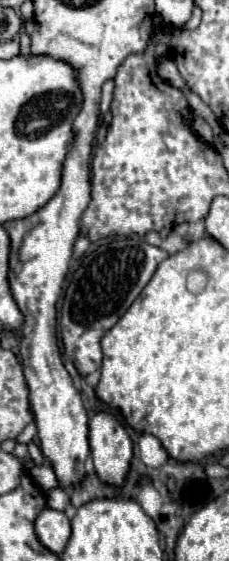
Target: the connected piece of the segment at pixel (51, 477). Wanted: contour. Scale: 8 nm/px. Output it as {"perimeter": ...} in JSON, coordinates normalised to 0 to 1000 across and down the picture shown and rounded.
{"perimeter":[[[157,829],[157,832],[131,840],[131,847],[140,847],[140,854],[148,854],[192,875],[210,875],[210,872],[227,872],[227,868],[253,868],[245,847],[236,847],[236,840],[227,840],[210,829]]]}

